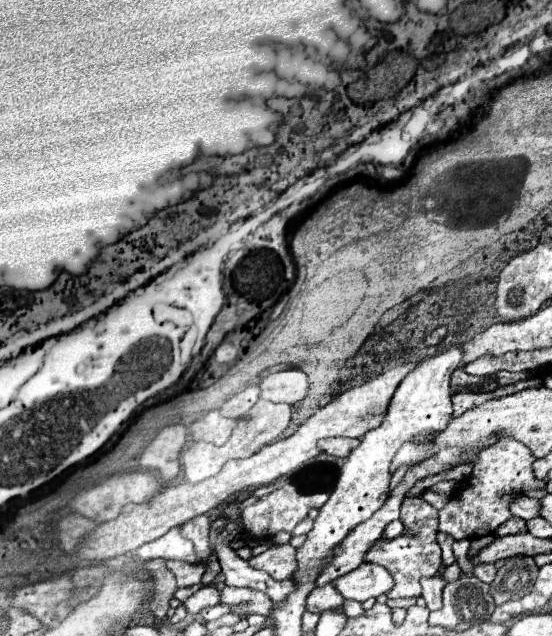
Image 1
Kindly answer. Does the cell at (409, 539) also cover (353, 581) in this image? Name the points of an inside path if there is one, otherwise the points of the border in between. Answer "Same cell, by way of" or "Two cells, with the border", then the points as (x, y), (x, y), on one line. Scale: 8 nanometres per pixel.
Two cells, with the border (364, 562), (374, 563), (388, 569), (388, 572), (390, 572), (393, 578), (393, 588), (386, 594)

